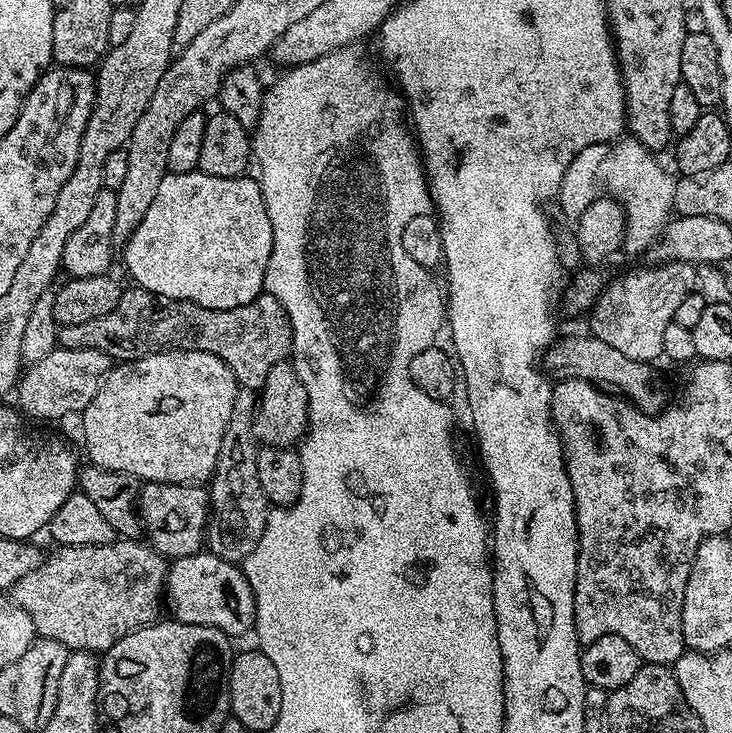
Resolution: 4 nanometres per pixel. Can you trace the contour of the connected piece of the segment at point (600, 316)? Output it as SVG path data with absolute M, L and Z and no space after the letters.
M677 260L656 262L653 268L636 268L616 281L605 283L587 317L591 335L614 346L631 360L656 362L663 357L663 338L666 326L674 318L674 310L686 299L686 294L696 291L697 265L683 264Z

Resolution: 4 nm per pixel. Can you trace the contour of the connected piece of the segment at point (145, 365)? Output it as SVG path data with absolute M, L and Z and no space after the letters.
M174 348L167 352L155 352L137 360L126 360L117 363L108 374L108 379L98 390L98 394L90 402L90 406L82 413L84 419L84 444L88 447L88 460L98 465L106 472L125 472L135 476L137 481L153 484L199 484L211 481L212 471L216 469L218 454L222 446L222 434L230 422L230 410L234 406L234 398L238 391L238 381L235 374L218 358L209 352L199 352L189 348Z

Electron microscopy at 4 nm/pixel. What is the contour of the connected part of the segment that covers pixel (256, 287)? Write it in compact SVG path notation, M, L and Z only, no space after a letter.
M199 170L168 172L158 185L154 202L150 202L146 214L123 245L124 268L132 275L131 283L155 296L194 302L210 310L234 310L254 302L264 292L274 234L260 185L250 177L245 174L218 178Z

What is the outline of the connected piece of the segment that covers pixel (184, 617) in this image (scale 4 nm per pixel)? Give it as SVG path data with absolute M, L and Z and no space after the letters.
M207 550L198 551L192 556L175 557L175 559L173 559L171 563L169 563L168 577L166 578L166 582L164 583L163 599L166 601L167 611L168 608L170 611L172 611L169 612L171 619L181 620L182 622L186 622L187 624L201 624L202 626L217 628L218 630L222 630L226 635L229 636L229 638L237 638L236 636L242 635L243 632L251 633L256 623L256 599L254 598L254 590L250 590L250 582L246 578L243 567L241 567L239 563L218 558L215 554L213 554L213 552L209 552Z

